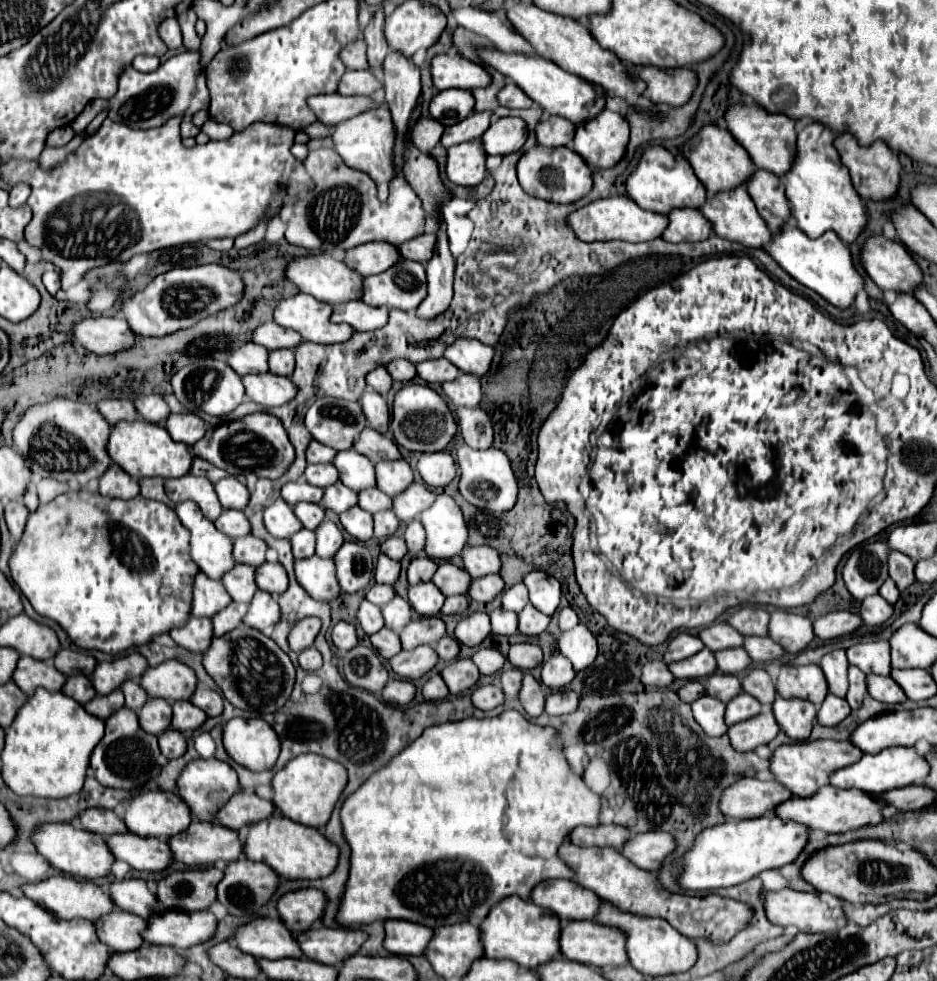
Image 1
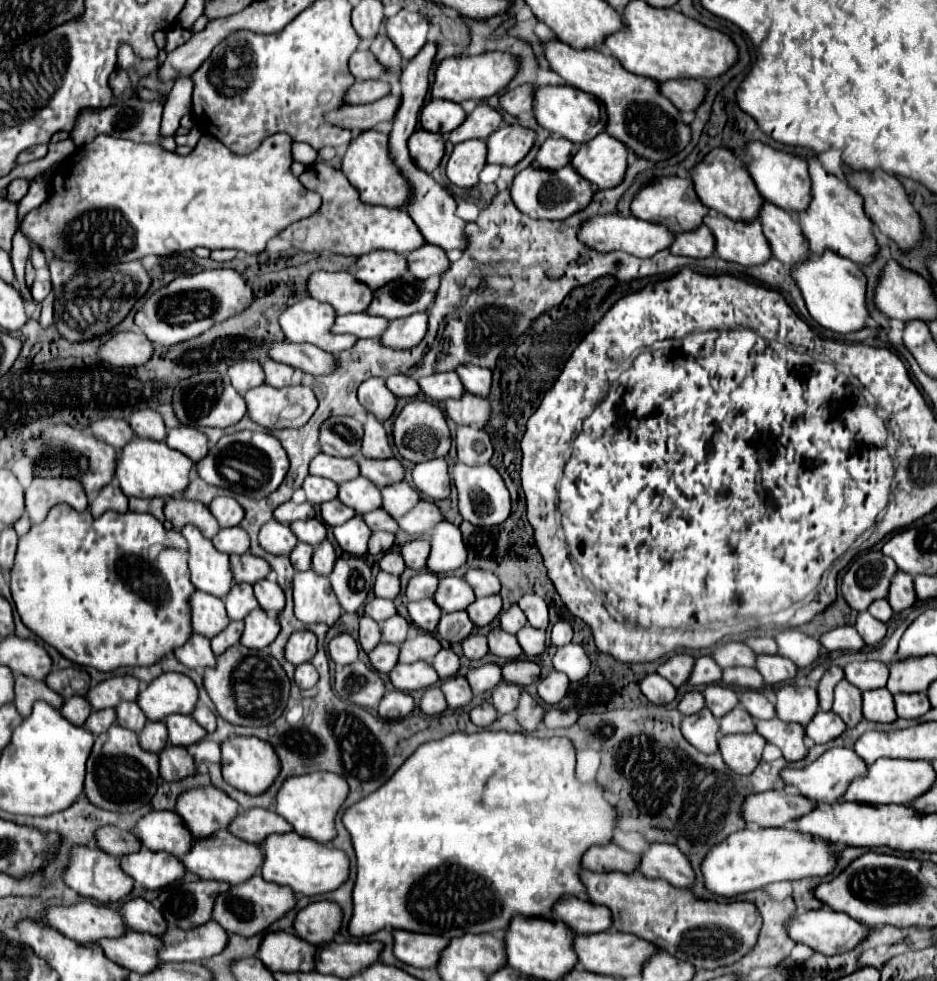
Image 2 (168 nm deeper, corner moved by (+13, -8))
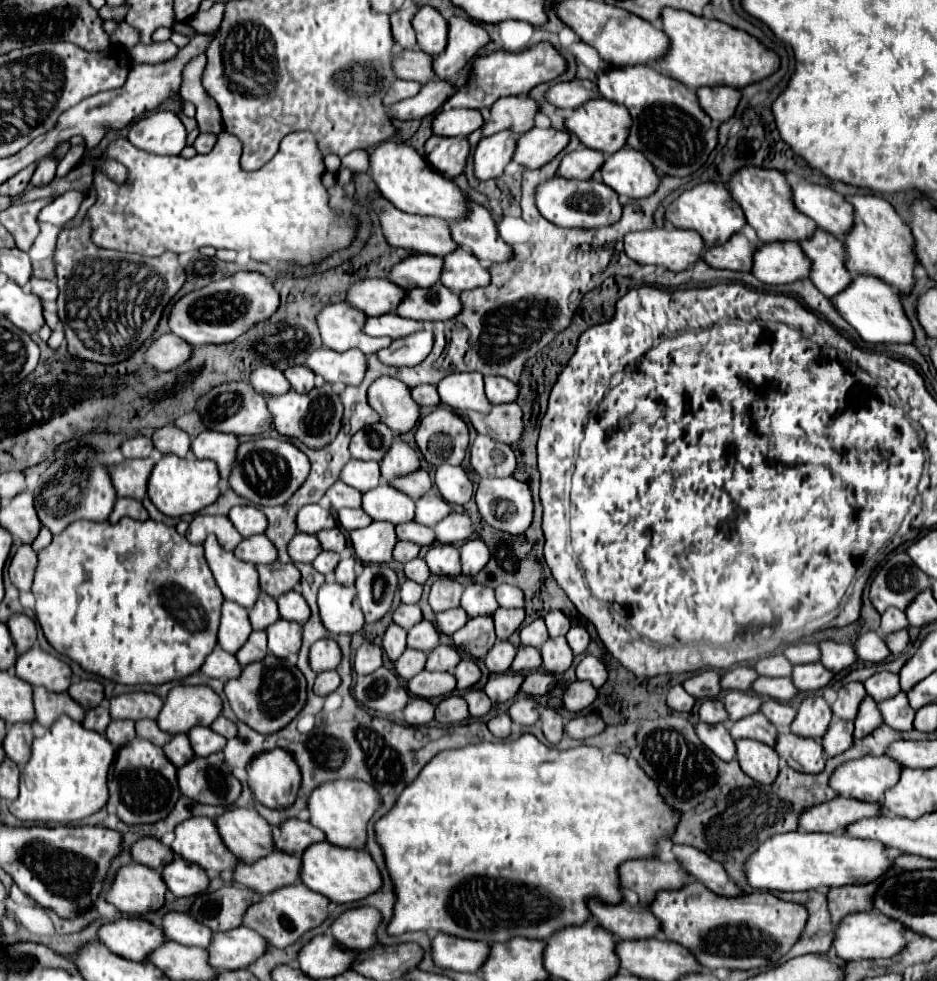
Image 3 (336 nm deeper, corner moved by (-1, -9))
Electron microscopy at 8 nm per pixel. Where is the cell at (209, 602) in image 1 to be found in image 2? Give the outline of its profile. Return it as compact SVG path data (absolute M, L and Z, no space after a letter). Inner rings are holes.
M195 591L191 597L191 609L193 609L193 631L207 639L213 639L229 625L225 605L219 597Z

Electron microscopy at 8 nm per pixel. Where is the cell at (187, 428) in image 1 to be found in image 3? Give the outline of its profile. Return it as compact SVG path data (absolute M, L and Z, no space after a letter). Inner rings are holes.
M205 430L191 442L191 452L197 458L207 458L213 460L219 468L223 484L227 482L229 470L235 460L235 450L239 446L239 440L235 434L223 434L223 432L213 432Z

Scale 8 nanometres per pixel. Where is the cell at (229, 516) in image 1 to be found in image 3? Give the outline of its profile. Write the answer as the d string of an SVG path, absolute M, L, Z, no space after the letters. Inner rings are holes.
M265 534L243 538L233 552L235 552L237 558L241 558L245 562L251 562L251 564L267 564L267 562L277 560L277 550L267 540Z

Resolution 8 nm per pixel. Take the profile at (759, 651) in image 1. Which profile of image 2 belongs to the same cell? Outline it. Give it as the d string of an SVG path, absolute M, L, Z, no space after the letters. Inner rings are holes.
M759 655L757 657L757 671L763 673L765 683L775 685L789 681L797 675L797 665L781 655Z

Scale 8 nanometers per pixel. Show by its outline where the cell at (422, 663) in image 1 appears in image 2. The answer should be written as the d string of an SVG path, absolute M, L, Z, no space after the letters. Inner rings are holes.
M417 661L413 665L397 663L389 677L391 677L393 687L399 691L405 691L405 693L411 693L417 689L427 689L427 687L439 683L437 671L425 661Z

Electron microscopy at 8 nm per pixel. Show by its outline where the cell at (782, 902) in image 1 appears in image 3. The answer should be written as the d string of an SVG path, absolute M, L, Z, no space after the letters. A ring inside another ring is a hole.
M875 910L857 912L857 914L847 914L845 918L841 918L839 924L835 924L835 934L833 934L831 946L837 952L837 956L845 962L863 960L863 958L889 958L905 946L903 932L905 932L905 928L901 922L895 922Z

